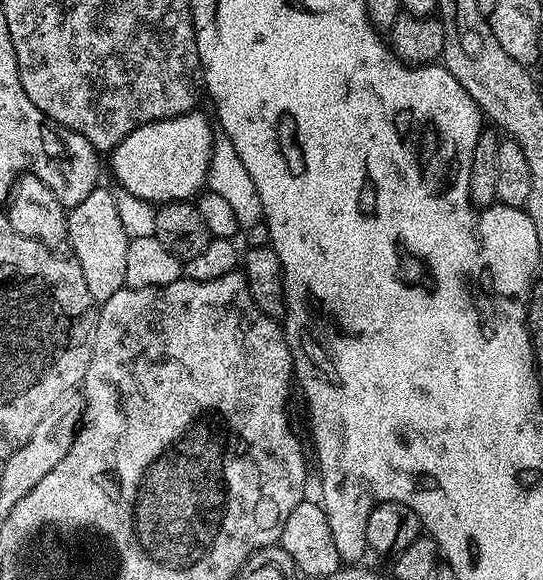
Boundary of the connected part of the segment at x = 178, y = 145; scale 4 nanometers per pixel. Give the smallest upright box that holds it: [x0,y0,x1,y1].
[113,109,214,205]

